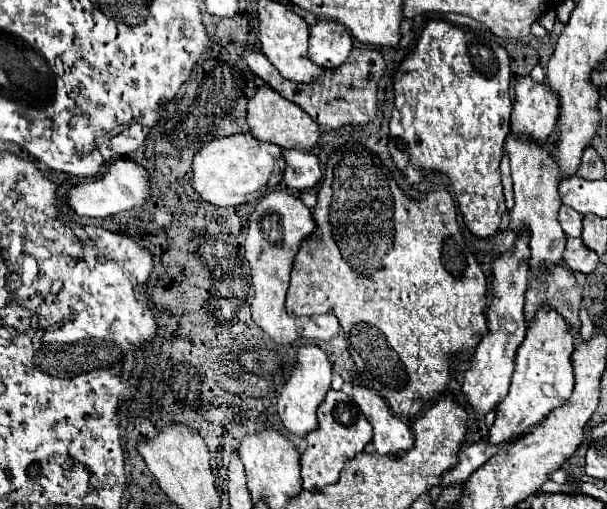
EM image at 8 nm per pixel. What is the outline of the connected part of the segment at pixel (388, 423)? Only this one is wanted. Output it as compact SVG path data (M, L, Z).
M354 385L352 399L358 403L364 417L370 421L374 429L372 443L380 455L400 457L400 453L408 451L414 445L414 435L410 427L402 423L396 415L392 415L392 409L380 395L372 393L362 385Z

